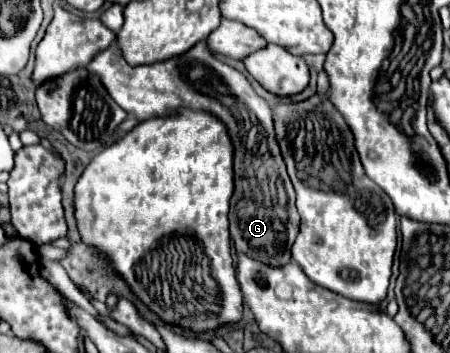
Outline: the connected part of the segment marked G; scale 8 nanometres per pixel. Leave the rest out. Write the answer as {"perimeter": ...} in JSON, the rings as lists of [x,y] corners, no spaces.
{"perimeter":[[[112,43],[110,47],[106,47],[104,51],[100,51],[86,67],[92,75],[98,75],[102,79],[102,85],[106,87],[108,95],[128,113],[138,117],[140,121],[158,117],[158,115],[168,115],[178,107],[188,107],[188,109],[200,109],[200,111],[210,111],[216,117],[220,117],[232,137],[234,143],[234,195],[230,199],[230,237],[236,245],[238,253],[244,253],[246,257],[268,265],[268,267],[284,267],[292,261],[290,255],[290,247],[298,235],[298,227],[300,227],[300,215],[296,211],[296,193],[294,187],[290,183],[290,177],[286,173],[286,165],[276,141],[276,131],[274,131],[274,115],[270,105],[256,95],[256,91],[252,89],[252,85],[248,83],[248,79],[238,73],[234,67],[222,63],[210,49],[208,43],[196,43],[190,51],[176,55],[174,59],[166,59],[166,61],[158,61],[158,63],[150,63],[150,65],[138,65],[132,67],[126,63],[126,59],[122,57],[122,51],[118,47],[118,43]]]}

